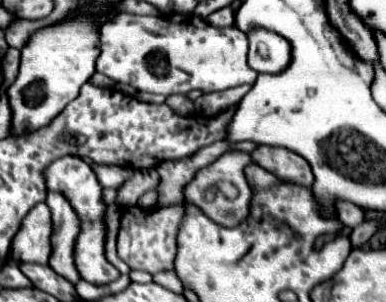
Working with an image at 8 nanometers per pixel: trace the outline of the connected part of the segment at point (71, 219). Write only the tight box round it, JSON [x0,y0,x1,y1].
[46,193,80,285]

